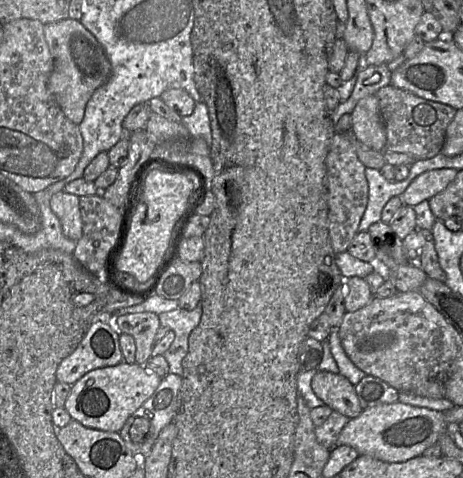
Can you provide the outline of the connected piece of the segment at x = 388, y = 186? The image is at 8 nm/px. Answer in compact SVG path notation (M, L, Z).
M366 168L365 176L368 183L368 202L358 226L358 230L363 232L367 232L370 225L381 220L381 212L387 201L394 196L401 196L409 181L388 181L379 169L373 168Z

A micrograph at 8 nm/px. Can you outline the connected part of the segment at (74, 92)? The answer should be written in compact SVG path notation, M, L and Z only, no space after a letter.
M68 17L46 24L44 35L53 58L48 88L65 116L79 125L84 117L88 100L94 91L110 78L111 64L102 45L78 20Z

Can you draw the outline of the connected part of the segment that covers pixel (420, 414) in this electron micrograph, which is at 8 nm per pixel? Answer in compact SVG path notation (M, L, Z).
M397 401L363 409L358 417L348 420L336 445L351 446L359 455L369 455L384 462L404 462L421 455L444 432L447 432L444 412Z

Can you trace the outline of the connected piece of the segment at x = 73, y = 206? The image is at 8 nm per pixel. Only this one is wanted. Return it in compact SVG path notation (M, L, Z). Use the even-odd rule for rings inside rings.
M64 191L57 192L50 199L50 207L59 219L64 235L78 241L82 236L79 197Z

